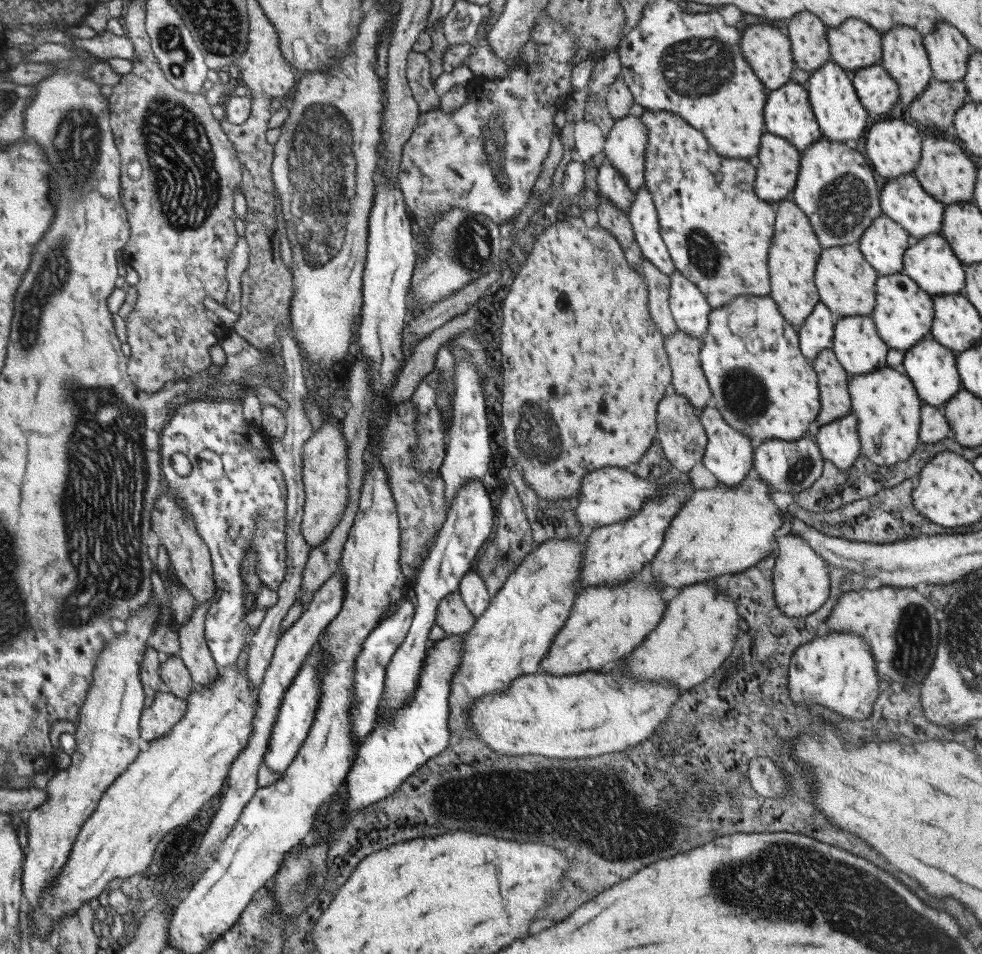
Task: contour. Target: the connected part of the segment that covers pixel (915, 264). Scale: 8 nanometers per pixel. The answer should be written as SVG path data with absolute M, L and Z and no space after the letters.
M941 232L932 233L913 240L913 243L904 253L902 274L910 276L912 280L930 296L952 295L965 290L964 264L956 257L950 243L946 241Z

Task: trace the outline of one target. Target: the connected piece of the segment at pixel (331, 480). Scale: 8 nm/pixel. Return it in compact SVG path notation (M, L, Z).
M328 420L320 429L303 445L302 450L302 476L306 502L300 531L304 535L304 541L313 548L326 540L348 507L350 496L348 450L349 442L342 430L334 426L332 420Z

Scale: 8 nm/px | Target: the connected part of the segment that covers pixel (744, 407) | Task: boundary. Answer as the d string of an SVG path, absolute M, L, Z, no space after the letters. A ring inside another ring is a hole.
M740 295L734 297L724 306L713 308L709 314L709 325L706 329L706 334L703 335L701 342L700 364L702 370L704 371L704 375L706 375L706 381L708 381L710 389L712 389L711 404L720 411L720 415L724 418L727 424L730 424L731 428L748 435L748 437L752 439L754 448L758 448L758 446L763 444L766 440L780 439L793 441L802 439L802 437L806 435L809 431L810 424L812 424L812 422L816 422L821 407L818 377L813 365L809 362L809 360L806 360L806 357L802 355L802 351L800 351L797 329L782 316L782 313L778 310L778 305L774 303L774 299L772 299L770 295Z

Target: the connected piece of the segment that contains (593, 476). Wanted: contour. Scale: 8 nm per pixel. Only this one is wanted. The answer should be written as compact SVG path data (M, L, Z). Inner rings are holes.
M618 467L598 468L584 475L581 485L580 495L576 496L578 505L574 512L580 524L590 526L594 530L636 515L650 497L654 499L656 495L664 493L661 481L646 481L630 470Z

